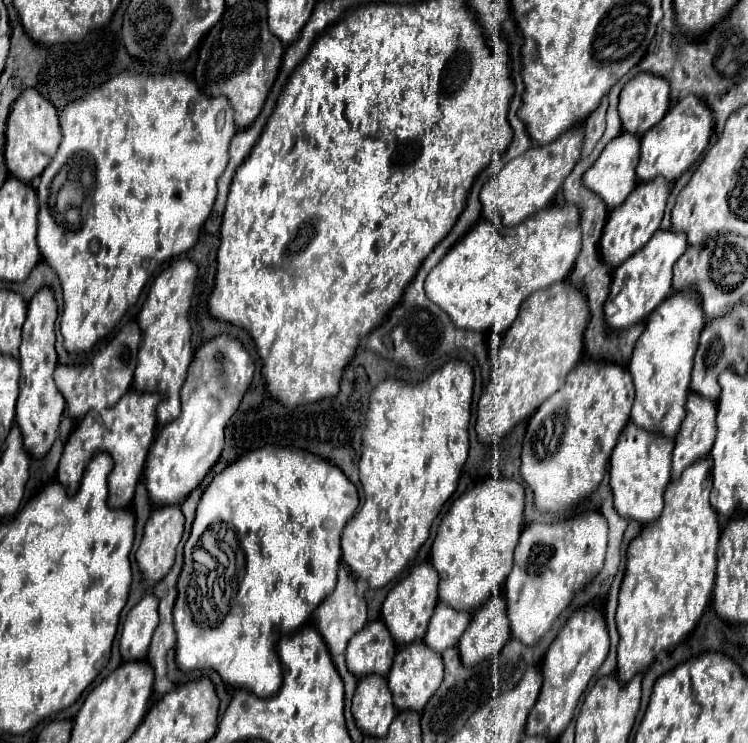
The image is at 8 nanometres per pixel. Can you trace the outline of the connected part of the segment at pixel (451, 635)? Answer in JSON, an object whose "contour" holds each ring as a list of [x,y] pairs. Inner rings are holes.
{"contour":[[[438,603],[436,615],[432,615],[432,623],[428,625],[424,643],[428,643],[428,647],[432,647],[434,651],[442,653],[444,649],[454,647],[458,643],[468,623],[470,623],[468,611],[458,611],[450,605]]]}

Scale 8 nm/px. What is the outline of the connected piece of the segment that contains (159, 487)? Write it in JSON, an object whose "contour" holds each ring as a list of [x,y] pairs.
{"contour":[[[222,333],[200,345],[188,367],[180,399],[182,413],[158,431],[146,461],[146,489],[156,505],[182,503],[218,461],[224,447],[224,429],[254,377],[254,361],[244,345]]]}

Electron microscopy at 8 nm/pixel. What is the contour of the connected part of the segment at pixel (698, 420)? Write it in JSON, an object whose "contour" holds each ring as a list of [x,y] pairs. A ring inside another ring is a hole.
{"contour":[[[700,393],[688,395],[686,419],[674,441],[672,459],[672,479],[678,479],[688,465],[696,459],[708,457],[712,443],[716,439],[716,405]],[[678,447],[678,451],[676,451]]]}

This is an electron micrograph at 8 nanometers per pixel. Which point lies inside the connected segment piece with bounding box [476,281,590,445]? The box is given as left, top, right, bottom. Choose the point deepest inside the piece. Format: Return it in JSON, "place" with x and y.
{"place":[536,354]}

